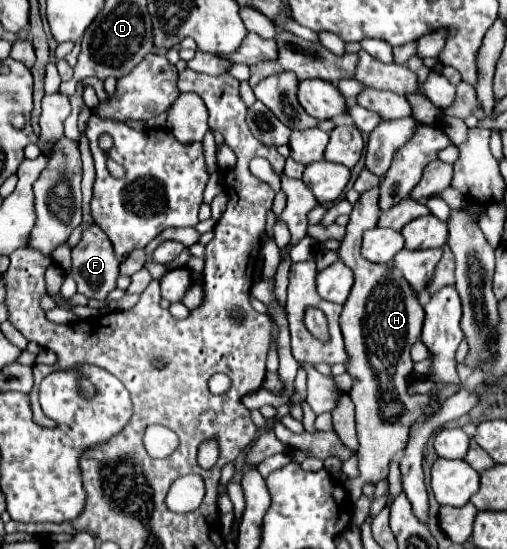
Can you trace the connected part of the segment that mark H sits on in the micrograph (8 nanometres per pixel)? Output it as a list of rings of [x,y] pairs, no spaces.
[[[374,186],[366,194],[360,194],[338,250],[340,260],[354,272],[354,286],[340,316],[340,328],[348,354],[348,362],[344,366],[354,378],[350,398],[356,406],[356,432],[360,442],[356,452],[360,478],[347,479],[344,484],[353,503],[361,496],[364,484],[388,478],[390,462],[406,446],[408,428],[416,422],[416,418],[426,414],[432,400],[430,394],[408,394],[408,380],[414,372],[410,348],[420,338],[424,310],[400,272],[392,278],[386,264],[368,262],[360,254],[362,232],[378,224],[378,190],[380,188]]]

